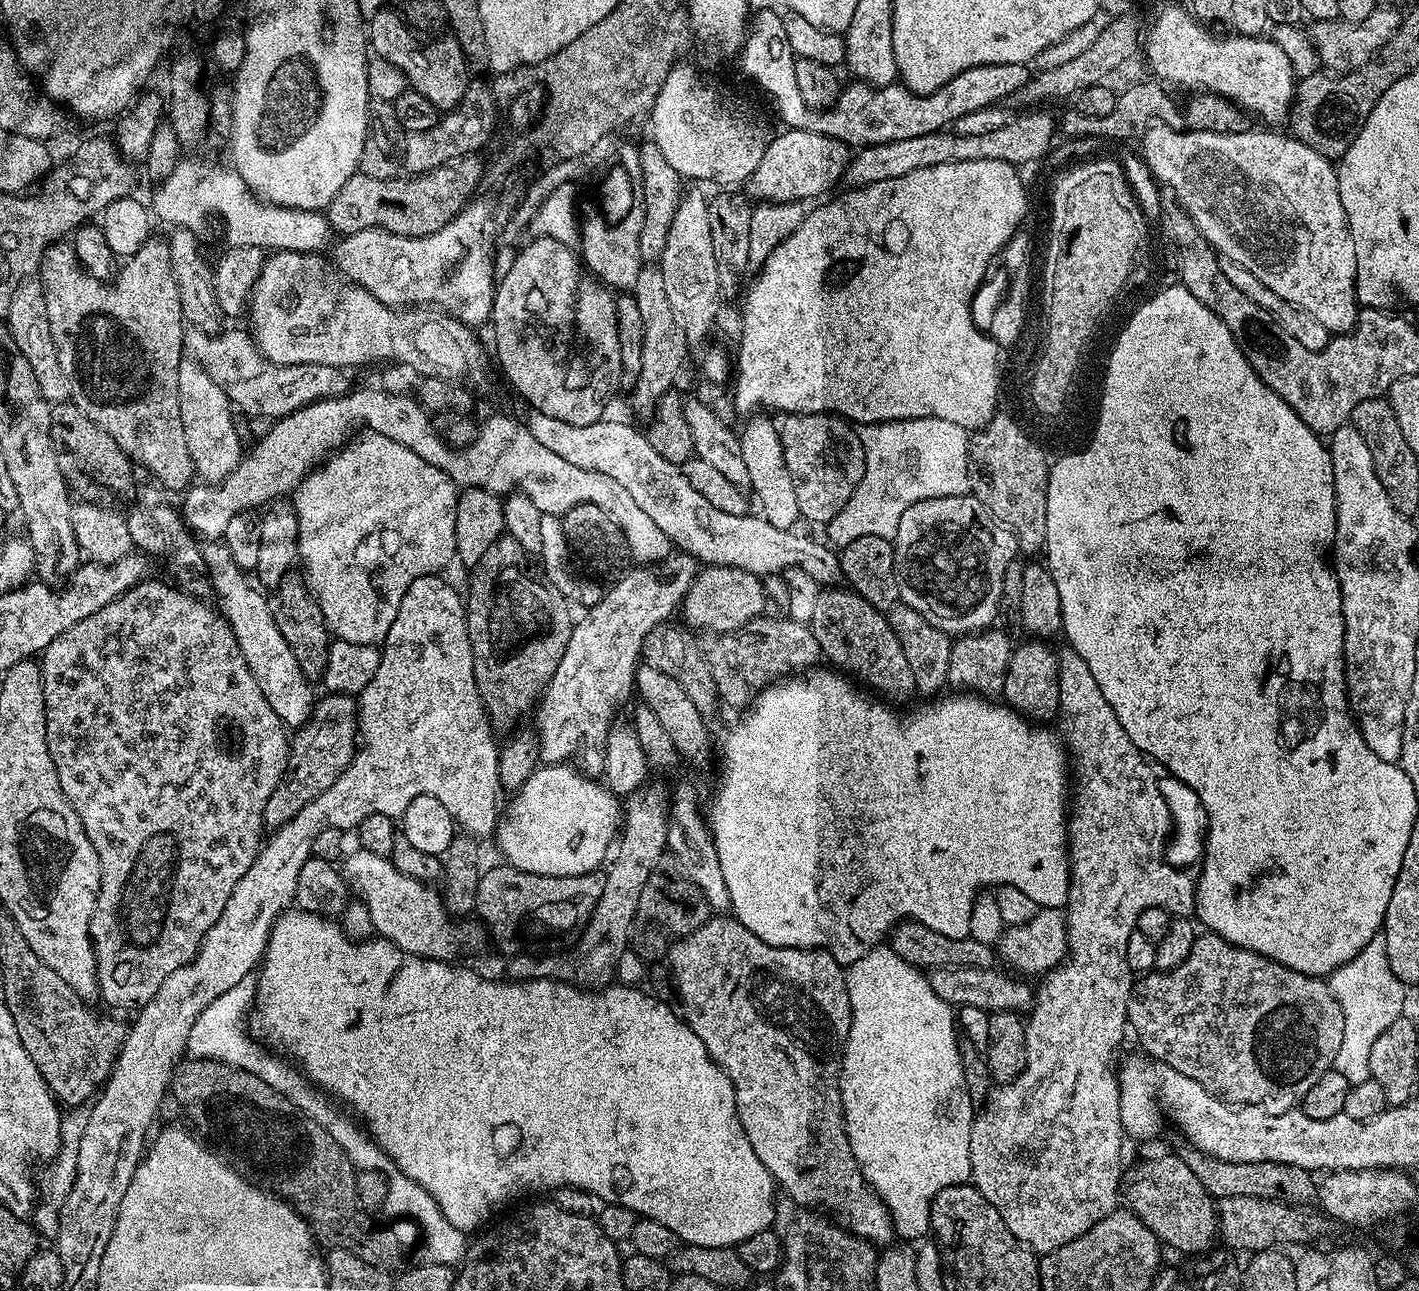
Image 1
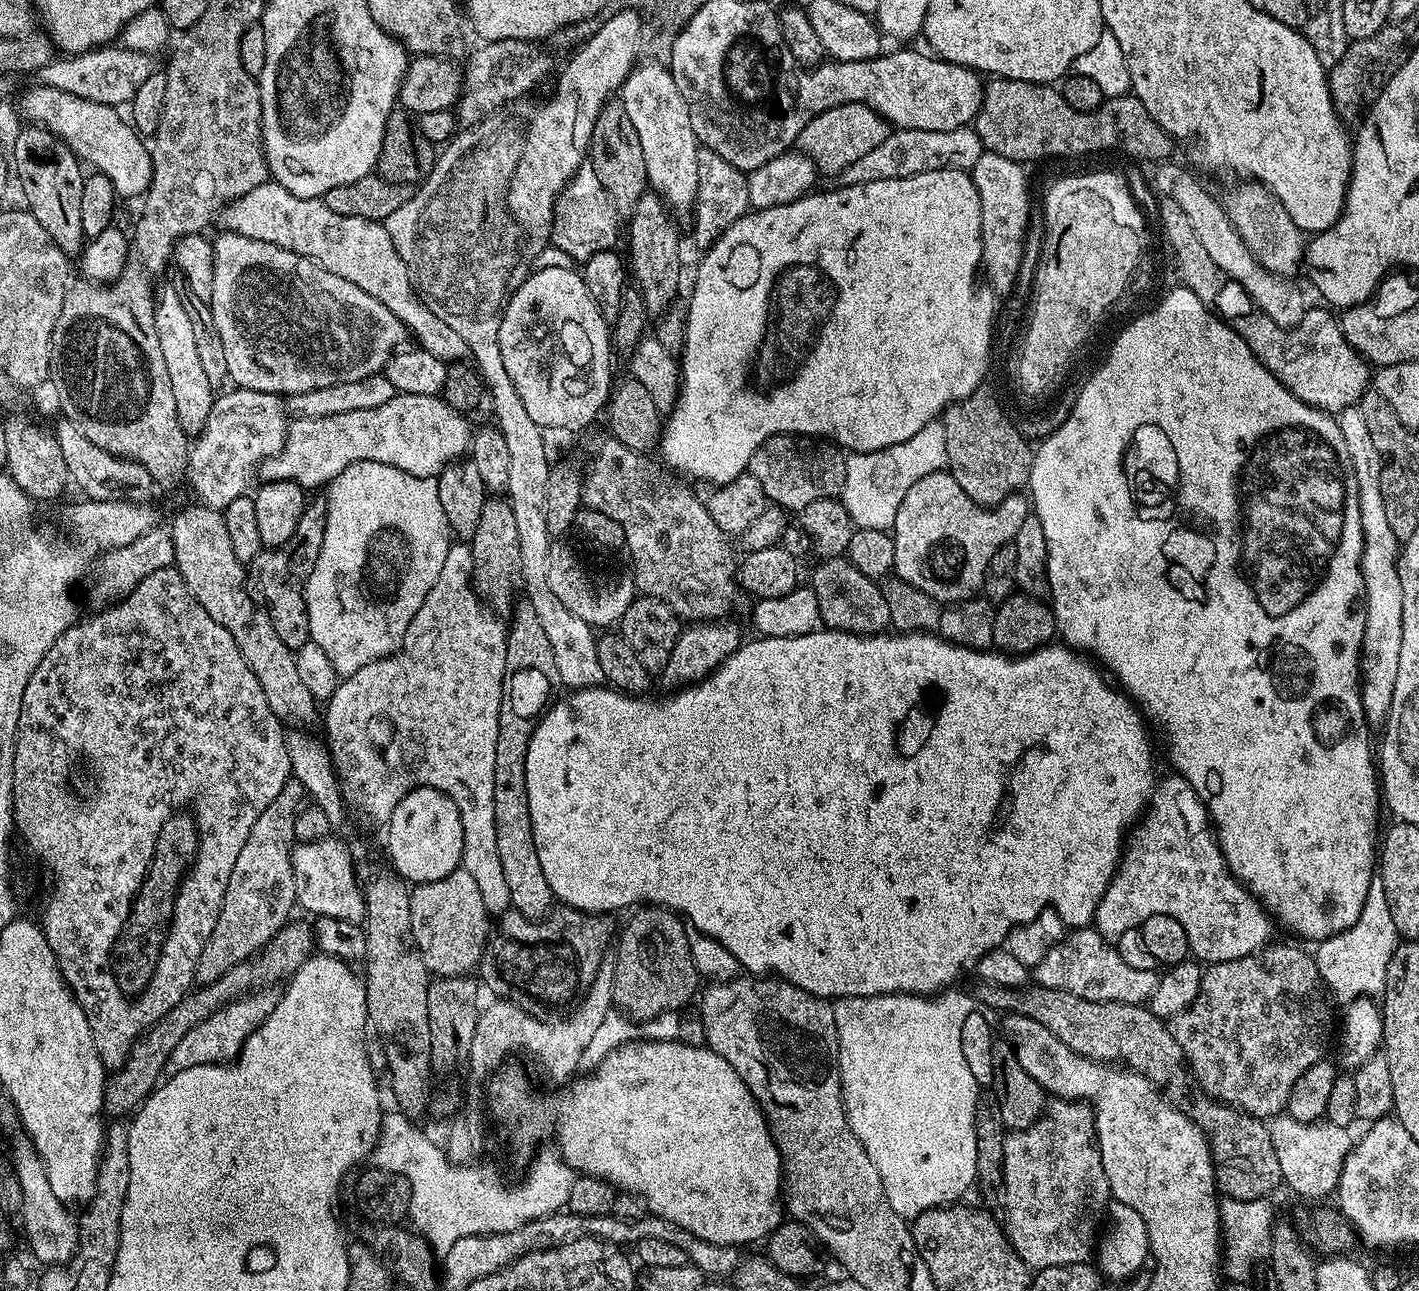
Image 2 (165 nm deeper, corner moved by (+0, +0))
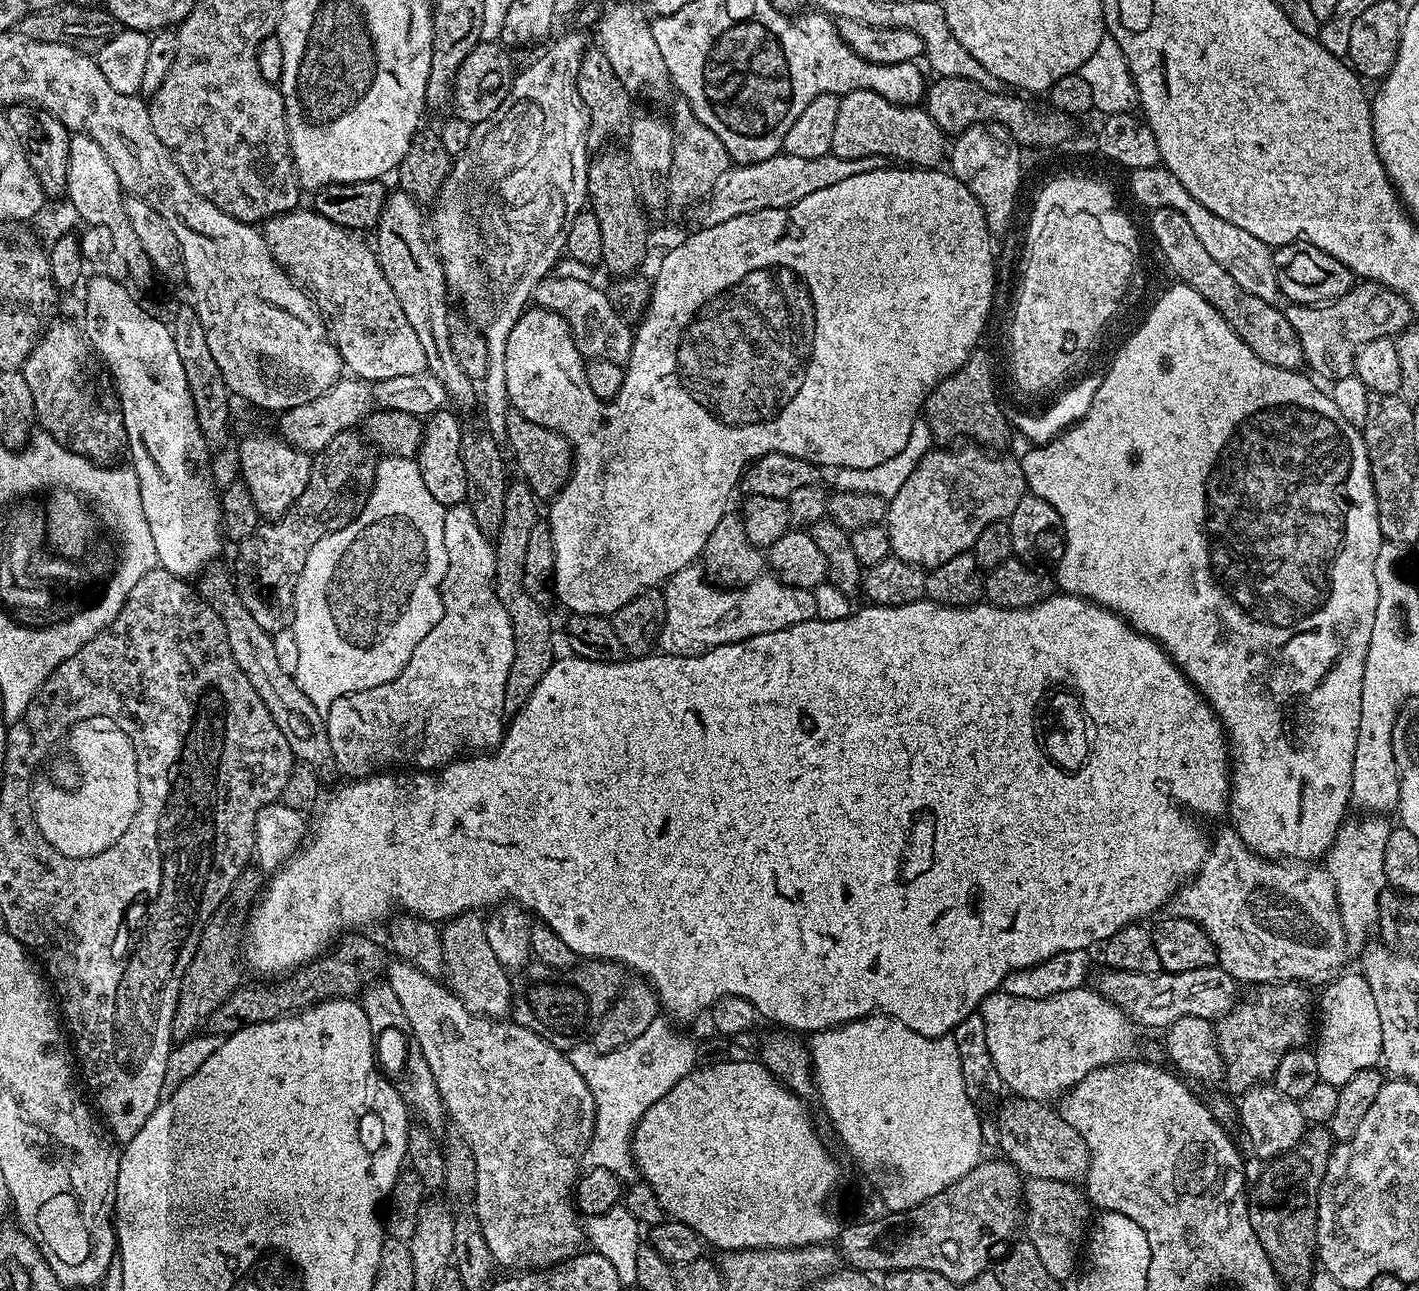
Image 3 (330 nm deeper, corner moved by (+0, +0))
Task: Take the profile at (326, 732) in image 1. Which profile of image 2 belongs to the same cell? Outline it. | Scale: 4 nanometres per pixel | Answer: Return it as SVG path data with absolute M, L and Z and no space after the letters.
M289 779L288 785L280 791L278 798L258 814L258 822L254 822L250 830L250 838L246 838L246 846L238 853L238 862L234 862L234 870L230 870L230 882L226 886L226 898L222 898L222 910L218 914L218 922L214 930L210 930L210 938L200 955L200 961L196 967L197 985L212 984L230 966L238 966L238 962L256 955L264 945L269 944L280 929L289 923L292 908L297 907L296 887L294 886L294 870L292 869L292 850L297 843L296 818L300 814L305 803L306 793L303 785L296 779Z

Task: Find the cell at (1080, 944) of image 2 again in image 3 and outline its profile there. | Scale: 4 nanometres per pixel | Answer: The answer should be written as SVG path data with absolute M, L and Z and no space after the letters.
M1219 966L1186 970L1185 972L1165 972L1154 974L1134 974L1126 970L1108 968L1094 983L1095 991L1100 992L1114 1006L1127 1014L1128 1019L1137 1025L1148 1028L1167 1029L1180 1018L1193 1015L1210 1021L1225 1016L1233 1004L1237 1003L1238 982Z

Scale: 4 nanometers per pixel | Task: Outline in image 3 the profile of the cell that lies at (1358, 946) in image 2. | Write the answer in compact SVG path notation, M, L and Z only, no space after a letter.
M1360 814L1357 820L1345 819L1336 832L1336 841L1328 847L1326 867L1336 884L1336 897L1340 907L1340 917L1344 932L1348 936L1348 947L1360 950L1369 939L1368 931L1373 931L1378 921L1380 897L1388 888L1386 878L1386 838L1390 838L1393 825L1388 824L1384 814Z

